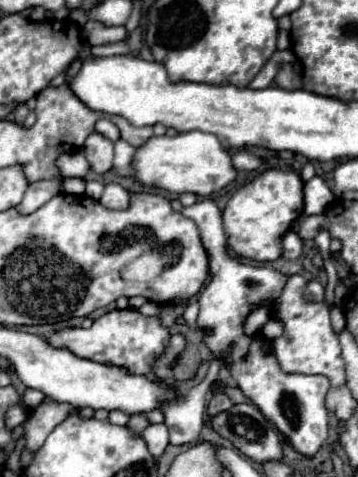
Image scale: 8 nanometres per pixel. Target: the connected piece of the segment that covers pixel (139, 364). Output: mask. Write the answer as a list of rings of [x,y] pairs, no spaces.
[[[112,310],[94,324],[84,330],[84,328],[64,328],[58,332],[52,332],[46,336],[48,344],[54,348],[68,348],[72,354],[104,364],[114,364],[114,366],[124,366],[128,368],[130,374],[146,374],[150,372],[150,362],[162,354],[164,346],[168,344],[168,328],[160,324],[158,318],[146,318],[138,310]]]

